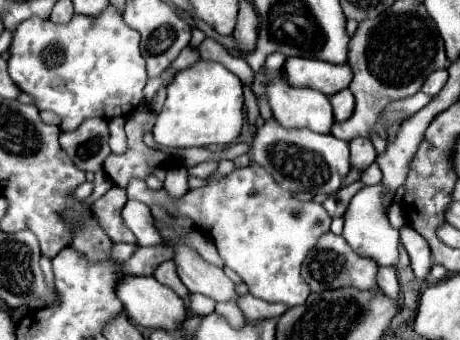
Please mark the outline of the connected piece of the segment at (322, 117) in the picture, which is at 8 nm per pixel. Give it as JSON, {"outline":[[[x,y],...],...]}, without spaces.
{"outline":[[[281,76],[267,86],[269,106],[275,120],[285,128],[309,128],[319,134],[329,134],[333,112],[329,98],[317,90],[291,88]]]}

